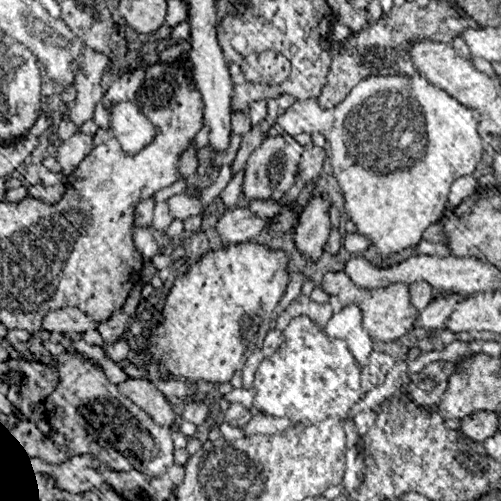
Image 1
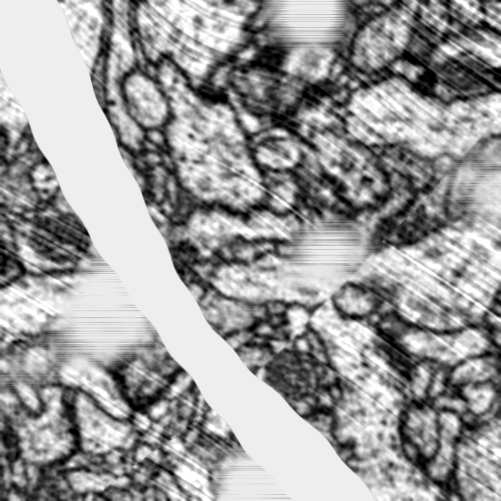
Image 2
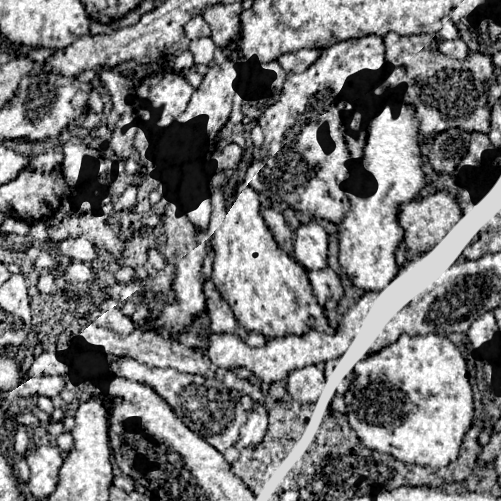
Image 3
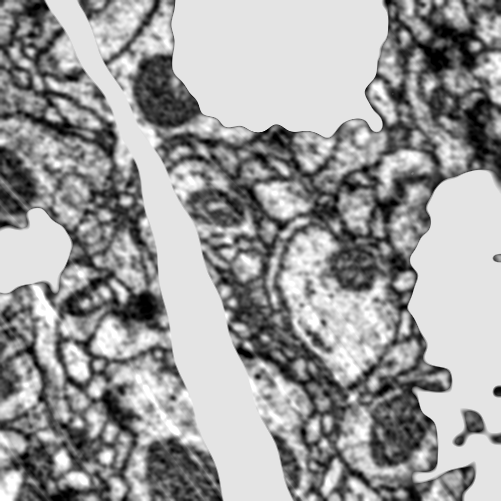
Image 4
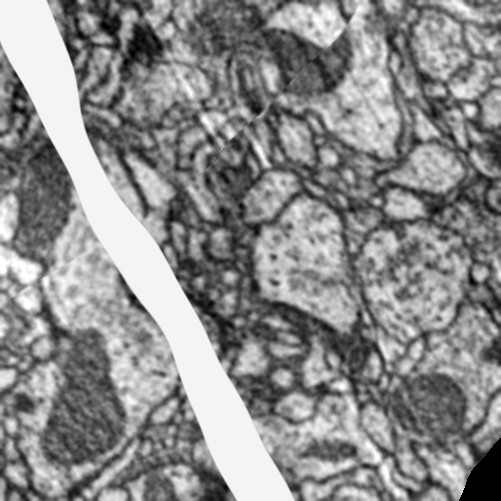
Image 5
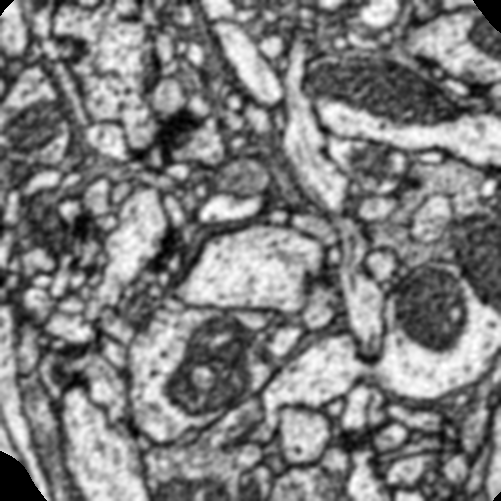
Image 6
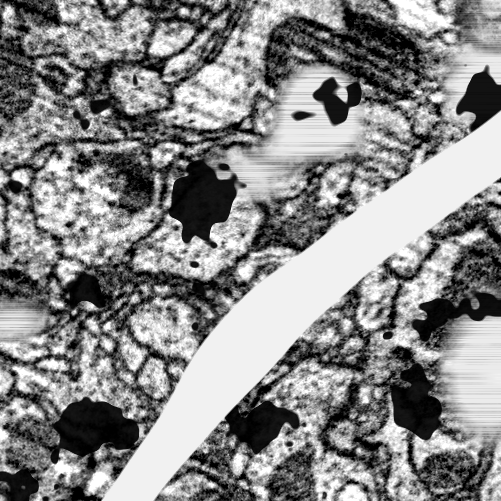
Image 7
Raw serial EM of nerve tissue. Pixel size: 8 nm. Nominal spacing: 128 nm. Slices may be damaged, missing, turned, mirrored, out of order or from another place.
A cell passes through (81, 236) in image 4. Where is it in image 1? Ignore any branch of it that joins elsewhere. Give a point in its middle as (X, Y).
(285, 12)

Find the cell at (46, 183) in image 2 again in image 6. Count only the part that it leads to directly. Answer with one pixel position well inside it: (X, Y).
(368, 209)

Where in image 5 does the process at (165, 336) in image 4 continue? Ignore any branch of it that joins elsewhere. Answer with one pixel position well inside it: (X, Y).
(6, 262)

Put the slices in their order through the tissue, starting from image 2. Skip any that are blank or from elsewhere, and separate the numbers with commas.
2, 3, 6, 7, 5, 1, 4

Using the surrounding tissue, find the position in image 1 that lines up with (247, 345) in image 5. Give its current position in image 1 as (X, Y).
(143, 309)

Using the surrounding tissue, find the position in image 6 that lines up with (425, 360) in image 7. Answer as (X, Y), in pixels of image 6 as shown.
(288, 69)

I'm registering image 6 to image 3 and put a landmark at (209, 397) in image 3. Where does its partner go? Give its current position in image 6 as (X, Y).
(367, 169)

